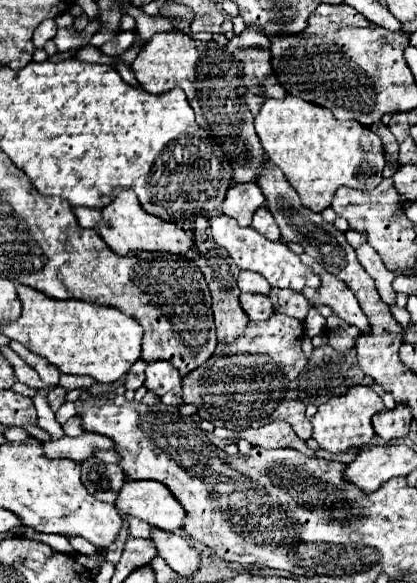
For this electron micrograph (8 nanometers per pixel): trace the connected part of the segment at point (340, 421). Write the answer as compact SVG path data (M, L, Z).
M351 387L347 395L331 397L327 403L319 405L319 411L311 417L313 425L313 439L319 443L321 449L329 453L343 453L343 451L355 451L361 453L363 447L367 447L375 435L371 427L371 417L375 413L381 413L385 409L383 399L371 389L371 387Z

